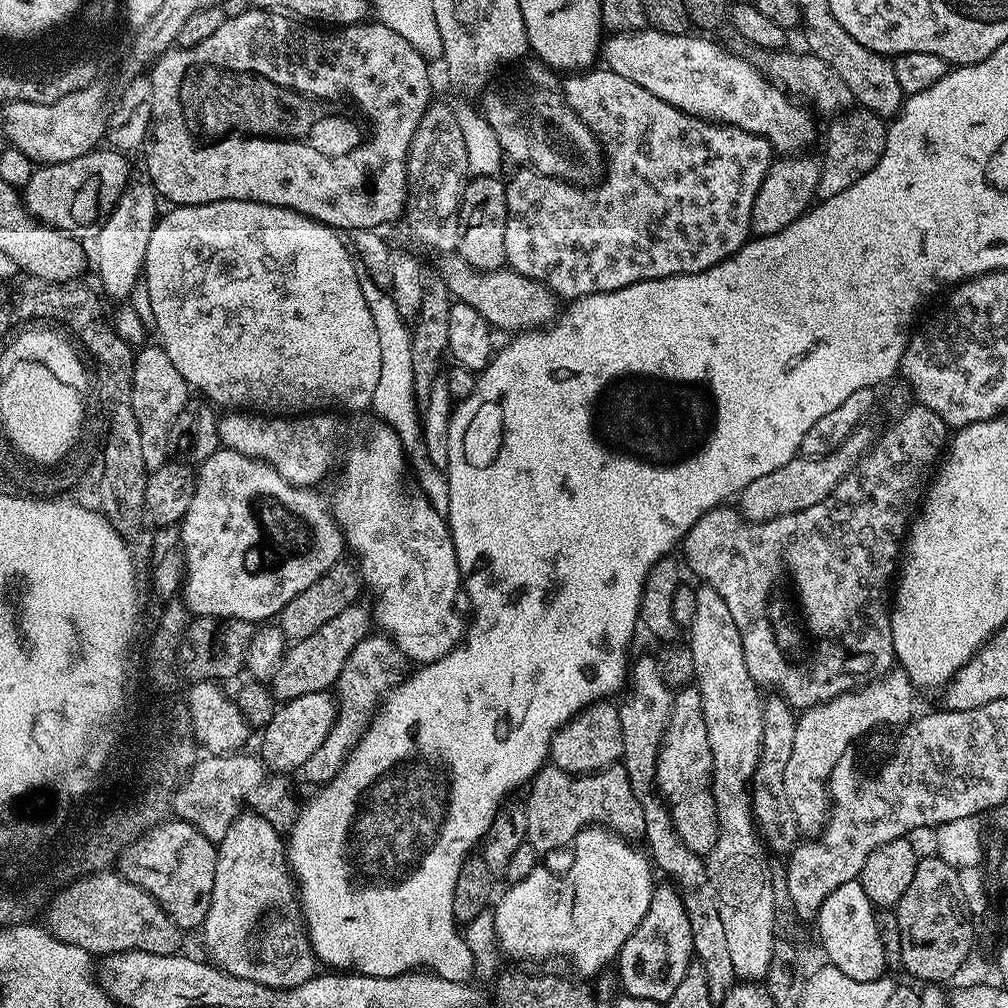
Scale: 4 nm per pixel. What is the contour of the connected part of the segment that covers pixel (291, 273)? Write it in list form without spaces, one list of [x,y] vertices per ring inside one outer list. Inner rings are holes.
[[[219,200],[213,204],[186,204],[183,206],[173,207],[172,212],[168,212],[157,219],[153,226],[153,232],[150,234],[149,246],[146,248],[145,262],[143,266],[142,281],[146,284],[150,294],[150,306],[153,307],[154,318],[156,319],[155,331],[160,332],[159,343],[170,354],[170,362],[178,366],[178,374],[187,382],[189,389],[201,392],[205,401],[213,405],[225,404],[223,407],[228,410],[259,410],[264,414],[300,414],[305,410],[328,410],[333,404],[336,408],[349,408],[350,411],[356,412],[359,408],[368,408],[374,398],[374,390],[377,389],[378,376],[381,373],[381,347],[378,346],[378,335],[374,328],[374,321],[370,316],[370,307],[366,306],[362,290],[359,289],[358,280],[354,276],[353,253],[349,245],[340,241],[341,233],[333,230],[326,224],[320,223],[319,220],[313,220],[311,216],[303,216],[301,212],[294,212],[290,208],[275,208],[272,204],[255,204],[252,200]]]

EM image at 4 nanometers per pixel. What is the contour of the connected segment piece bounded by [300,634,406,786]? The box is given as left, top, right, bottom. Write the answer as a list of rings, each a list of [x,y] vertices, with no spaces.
[[[369,634],[350,652],[350,658],[334,685],[334,696],[338,701],[338,721],[333,724],[328,741],[325,741],[300,769],[300,774],[312,783],[312,786],[327,784],[340,772],[341,766],[347,760],[347,753],[355,748],[356,742],[371,724],[382,697],[391,692],[405,675],[404,664],[406,665],[405,656],[398,651],[395,642],[384,634]]]

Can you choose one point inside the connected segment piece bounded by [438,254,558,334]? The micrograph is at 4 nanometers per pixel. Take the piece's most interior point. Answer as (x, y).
(505, 299)

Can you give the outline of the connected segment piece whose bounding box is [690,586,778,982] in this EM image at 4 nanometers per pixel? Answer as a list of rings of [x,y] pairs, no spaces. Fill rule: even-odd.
[[[700,586],[694,592],[694,607],[690,617],[692,623],[692,641],[690,647],[692,657],[694,658],[694,670],[696,678],[694,687],[700,691],[702,698],[702,712],[706,718],[706,738],[710,738],[710,752],[712,754],[712,793],[714,794],[714,802],[716,803],[716,813],[718,814],[718,842],[714,842],[711,852],[707,853],[706,863],[708,866],[708,877],[714,886],[714,894],[718,902],[718,914],[722,914],[722,927],[726,930],[726,939],[728,949],[730,950],[730,959],[734,961],[734,970],[737,977],[744,982],[760,982],[768,975],[770,970],[770,958],[774,954],[774,946],[778,939],[776,933],[776,892],[772,889],[772,876],[768,873],[768,860],[764,857],[764,848],[760,845],[760,836],[756,833],[758,829],[758,821],[754,815],[752,806],[752,776],[756,773],[756,767],[760,765],[760,751],[762,750],[762,714],[764,713],[764,700],[760,696],[761,689],[754,682],[754,678],[750,674],[750,670],[746,666],[746,654],[742,646],[742,634],[738,634],[738,626],[734,622],[734,617],[730,615],[730,609],[726,606],[726,602],[722,602],[722,594],[718,594],[718,590],[707,586]]]

